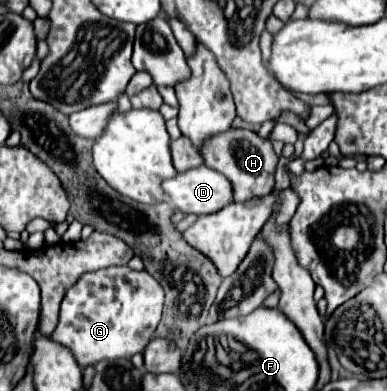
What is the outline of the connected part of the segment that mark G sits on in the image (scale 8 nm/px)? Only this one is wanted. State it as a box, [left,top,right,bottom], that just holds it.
[51,265,163,369]

